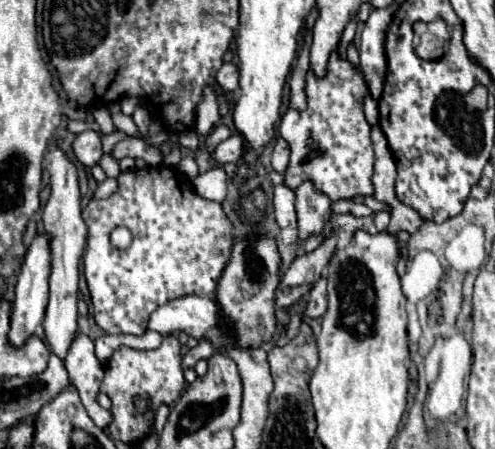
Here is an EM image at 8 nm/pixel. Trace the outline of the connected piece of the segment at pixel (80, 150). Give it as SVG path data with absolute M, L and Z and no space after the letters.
M85 130L85 132L77 134L77 138L73 140L73 152L75 152L75 158L83 166L87 166L87 168L95 166L103 156L101 134L95 130Z

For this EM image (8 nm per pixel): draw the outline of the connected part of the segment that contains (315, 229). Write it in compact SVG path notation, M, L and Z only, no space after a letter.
M311 184L295 190L295 212L297 212L297 242L321 234L325 222L331 218L331 200L319 196Z

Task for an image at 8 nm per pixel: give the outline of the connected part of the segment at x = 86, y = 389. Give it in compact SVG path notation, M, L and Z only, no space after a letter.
M77 332L63 362L71 382L79 390L81 402L87 408L89 416L95 420L95 424L105 428L111 422L111 412L103 410L95 400L99 394L99 384L103 380L103 364L95 356L93 340L83 332Z

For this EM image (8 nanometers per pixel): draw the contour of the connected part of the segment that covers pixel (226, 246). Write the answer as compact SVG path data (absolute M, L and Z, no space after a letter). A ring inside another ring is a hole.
M169 166L127 170L117 178L117 190L107 200L91 200L83 210L83 220L89 226L85 262L85 278L95 306L95 320L107 334L143 336L147 316L161 304L181 296L211 296L217 280L229 260L233 244L233 226L219 202L201 198L187 176ZM117 226L131 228L133 244L127 250L109 248L109 232Z

